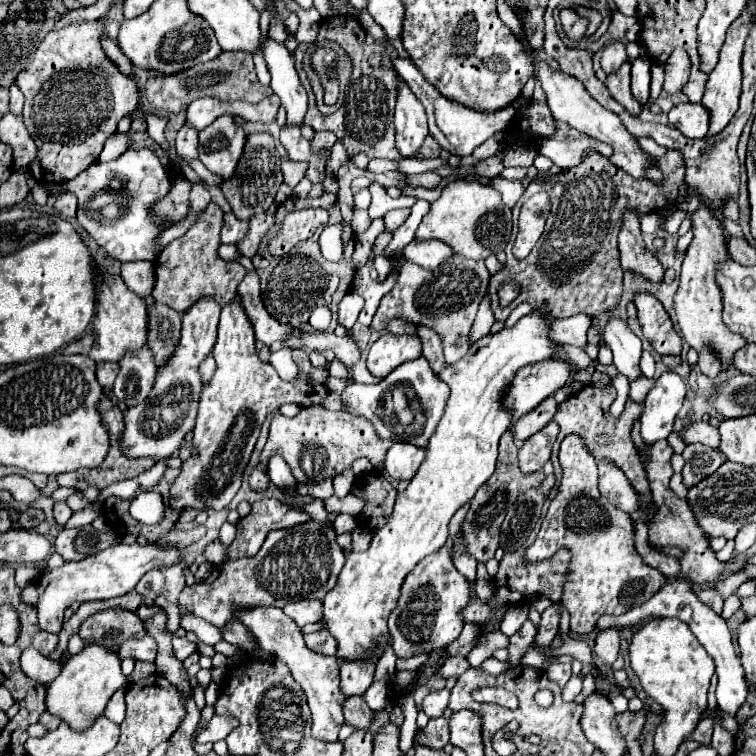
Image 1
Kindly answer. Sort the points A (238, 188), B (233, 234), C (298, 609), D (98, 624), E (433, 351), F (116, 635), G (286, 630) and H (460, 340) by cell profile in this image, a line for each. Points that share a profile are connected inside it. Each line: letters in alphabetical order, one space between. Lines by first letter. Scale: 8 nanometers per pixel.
A
B
C
D F
E
G
H

